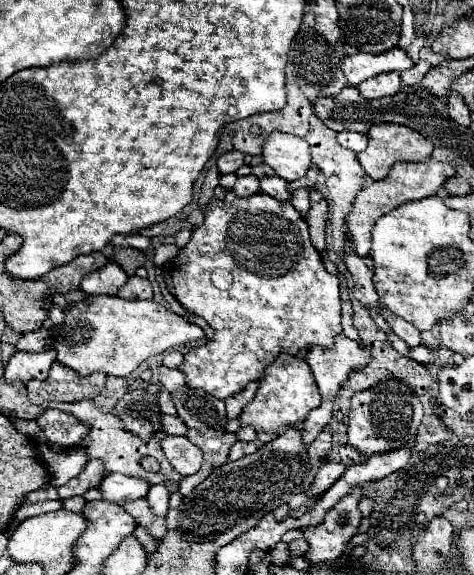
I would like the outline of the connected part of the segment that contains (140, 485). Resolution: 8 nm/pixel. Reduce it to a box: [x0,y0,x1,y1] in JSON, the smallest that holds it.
[99,473,149,503]

